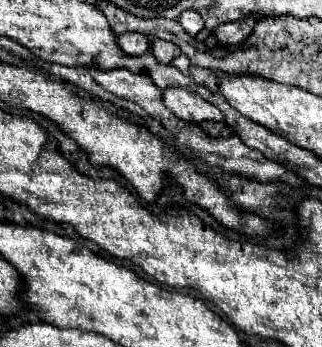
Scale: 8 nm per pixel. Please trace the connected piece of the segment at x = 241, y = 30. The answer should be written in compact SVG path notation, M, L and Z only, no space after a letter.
M248 16L246 20L238 20L238 22L232 22L232 24L222 24L220 28L215 29L213 32L203 29L202 32L194 38L198 40L198 42L203 42L208 36L214 35L218 42L228 44L230 48L236 48L236 46L240 46L240 44L250 36L254 24L256 24L254 18Z

